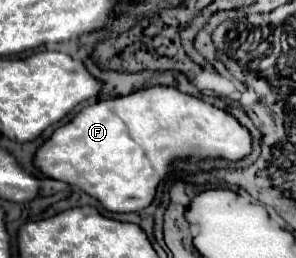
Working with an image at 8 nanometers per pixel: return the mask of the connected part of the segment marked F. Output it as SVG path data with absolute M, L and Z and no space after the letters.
M157 85L151 89L135 91L125 97L97 101L85 107L67 125L59 127L35 153L35 165L53 179L67 181L69 185L93 195L103 207L115 213L141 211L153 203L159 183L165 179L173 161L207 161L225 159L229 163L243 161L253 151L251 131L235 119L227 109L215 107L201 97L185 95L177 87Z

